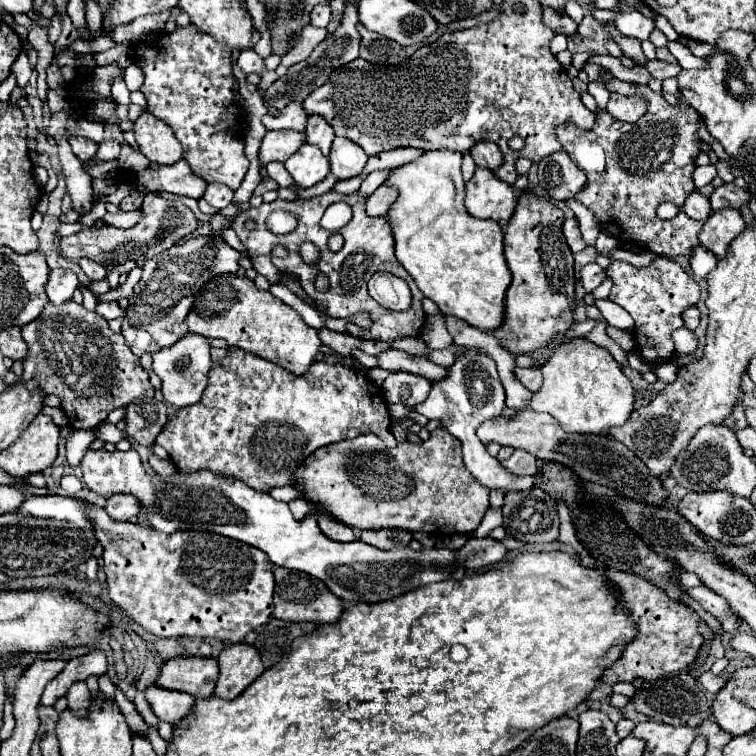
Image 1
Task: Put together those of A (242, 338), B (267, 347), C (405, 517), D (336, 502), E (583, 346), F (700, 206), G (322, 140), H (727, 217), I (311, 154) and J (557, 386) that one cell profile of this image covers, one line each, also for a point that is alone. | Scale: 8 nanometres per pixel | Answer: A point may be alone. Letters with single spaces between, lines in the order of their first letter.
A B
C D
E J
F
G
H
I

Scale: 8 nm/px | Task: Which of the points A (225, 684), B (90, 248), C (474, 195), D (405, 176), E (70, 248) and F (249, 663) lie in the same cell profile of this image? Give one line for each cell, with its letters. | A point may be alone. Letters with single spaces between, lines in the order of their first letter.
A F
B E
C
D

